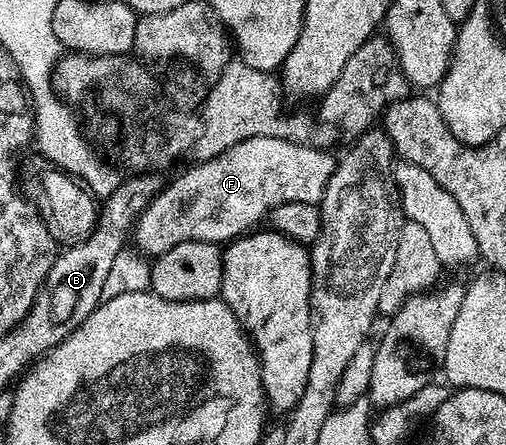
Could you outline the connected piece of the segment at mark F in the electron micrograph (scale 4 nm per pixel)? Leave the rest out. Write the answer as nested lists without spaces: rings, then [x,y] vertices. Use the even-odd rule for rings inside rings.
[[[254,137],[229,147],[213,159],[192,164],[192,169],[185,170],[172,185],[164,184],[159,194],[147,205],[146,213],[140,213],[137,232],[133,237],[133,241],[139,244],[138,252],[154,259],[177,247],[177,243],[230,243],[250,234],[258,226],[255,224],[263,216],[266,218],[278,205],[309,203],[318,206],[335,170],[337,157],[323,149],[314,149],[313,146],[311,143],[286,141],[284,137]]]

